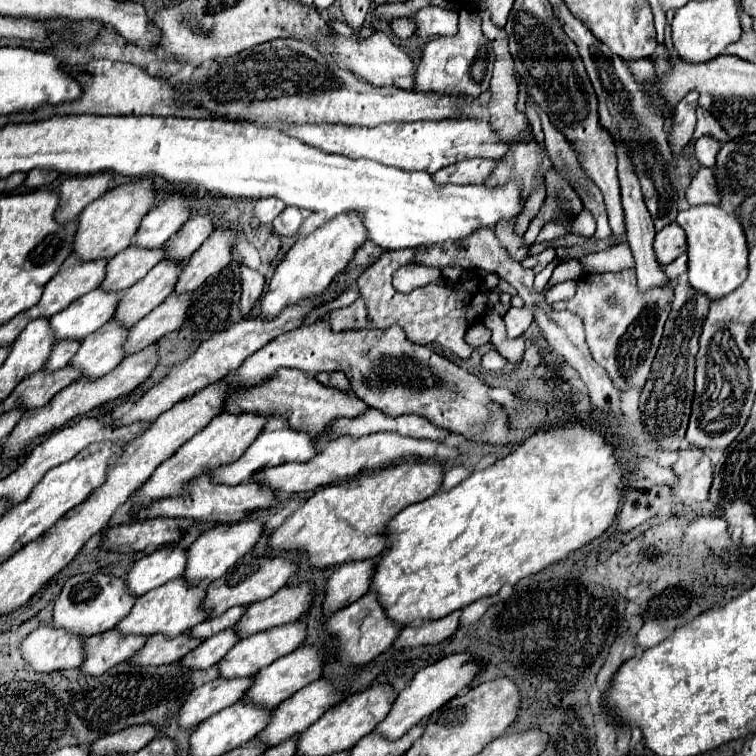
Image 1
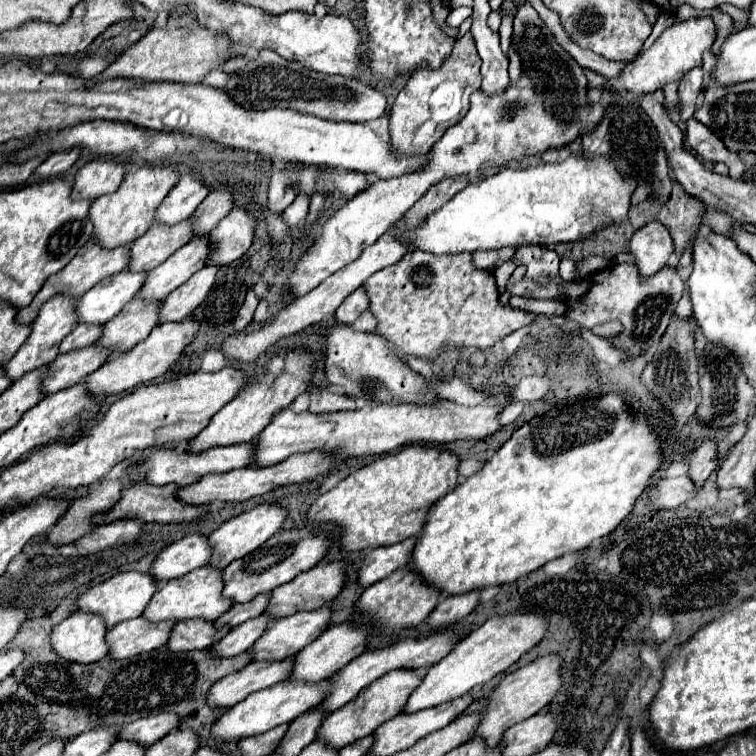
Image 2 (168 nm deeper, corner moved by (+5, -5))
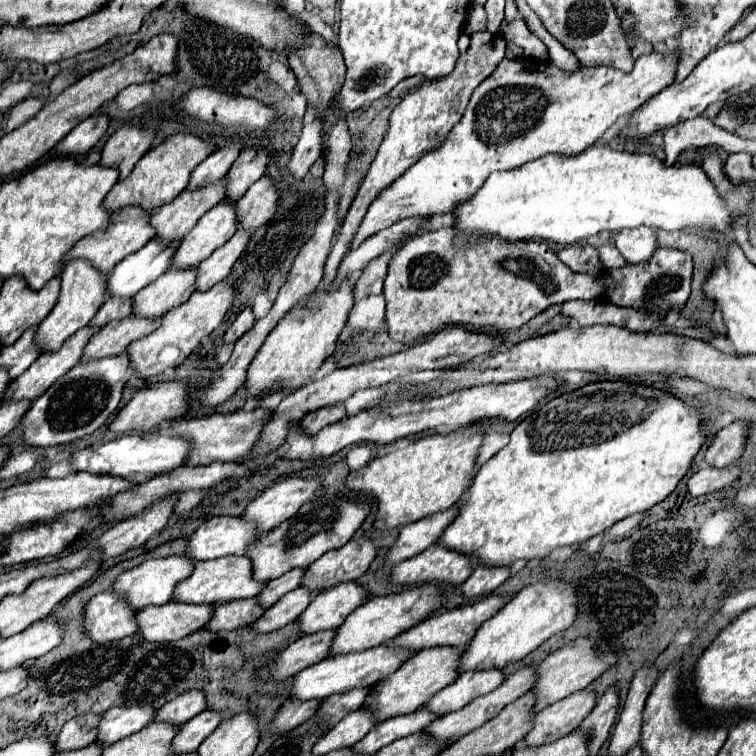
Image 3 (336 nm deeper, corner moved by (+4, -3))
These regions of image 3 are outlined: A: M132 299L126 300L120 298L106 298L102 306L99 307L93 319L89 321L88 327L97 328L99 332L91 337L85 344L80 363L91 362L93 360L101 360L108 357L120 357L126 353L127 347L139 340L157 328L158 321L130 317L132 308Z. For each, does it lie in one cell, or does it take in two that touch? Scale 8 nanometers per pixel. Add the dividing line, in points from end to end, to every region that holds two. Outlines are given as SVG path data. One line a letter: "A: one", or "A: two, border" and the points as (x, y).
A: two, border (129, 317), (112, 319), (99, 329)

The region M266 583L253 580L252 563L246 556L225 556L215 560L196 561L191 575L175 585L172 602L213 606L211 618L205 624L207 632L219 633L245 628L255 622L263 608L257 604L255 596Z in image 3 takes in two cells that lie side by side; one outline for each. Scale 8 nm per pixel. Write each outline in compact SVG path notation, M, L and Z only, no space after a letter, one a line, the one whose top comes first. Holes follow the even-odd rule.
M225 556L215 560L196 561L191 575L175 585L172 602L214 606L232 600L255 598L266 583L253 580L252 563L246 556Z
M255 598L232 600L213 606L211 618L204 629L212 633L235 631L235 629L250 626L262 614L264 610L257 604Z

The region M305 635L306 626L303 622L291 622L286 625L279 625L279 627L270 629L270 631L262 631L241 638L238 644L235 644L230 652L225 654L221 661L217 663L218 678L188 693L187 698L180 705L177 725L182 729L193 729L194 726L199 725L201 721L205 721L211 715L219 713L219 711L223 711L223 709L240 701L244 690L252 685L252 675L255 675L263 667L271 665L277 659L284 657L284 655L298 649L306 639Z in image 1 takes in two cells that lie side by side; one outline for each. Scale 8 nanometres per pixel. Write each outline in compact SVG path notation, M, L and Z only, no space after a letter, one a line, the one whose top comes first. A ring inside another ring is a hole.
M291 622L286 625L262 631L249 637L241 638L238 644L235 644L230 652L225 654L221 661L217 663L218 678L222 680L238 679L242 677L252 677L263 667L267 667L277 661L277 659L288 655L295 649L298 649L306 635L306 626L303 622Z
M252 677L227 680L217 678L193 689L180 705L177 725L182 729L193 729L211 715L240 701L244 690L250 685L252 685Z

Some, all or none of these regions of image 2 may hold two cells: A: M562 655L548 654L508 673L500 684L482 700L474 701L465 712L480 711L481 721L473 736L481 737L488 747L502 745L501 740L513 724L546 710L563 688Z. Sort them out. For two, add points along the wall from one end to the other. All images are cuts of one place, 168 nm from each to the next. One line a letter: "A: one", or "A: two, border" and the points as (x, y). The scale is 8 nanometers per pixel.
A: one

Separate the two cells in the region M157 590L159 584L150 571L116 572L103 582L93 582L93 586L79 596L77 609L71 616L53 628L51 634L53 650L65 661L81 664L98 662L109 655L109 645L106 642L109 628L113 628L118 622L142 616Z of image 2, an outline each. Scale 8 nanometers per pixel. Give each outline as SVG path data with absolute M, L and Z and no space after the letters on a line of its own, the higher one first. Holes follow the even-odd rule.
M129 570L127 572L116 572L103 582L93 582L93 586L85 594L79 596L76 610L99 614L104 618L109 629L116 626L118 622L142 616L144 609L148 607L148 603L153 599L157 590L159 590L159 584L152 577L150 571L137 572L136 570Z
M75 610L53 628L51 645L65 661L98 662L109 655L106 635L108 625L99 614Z

